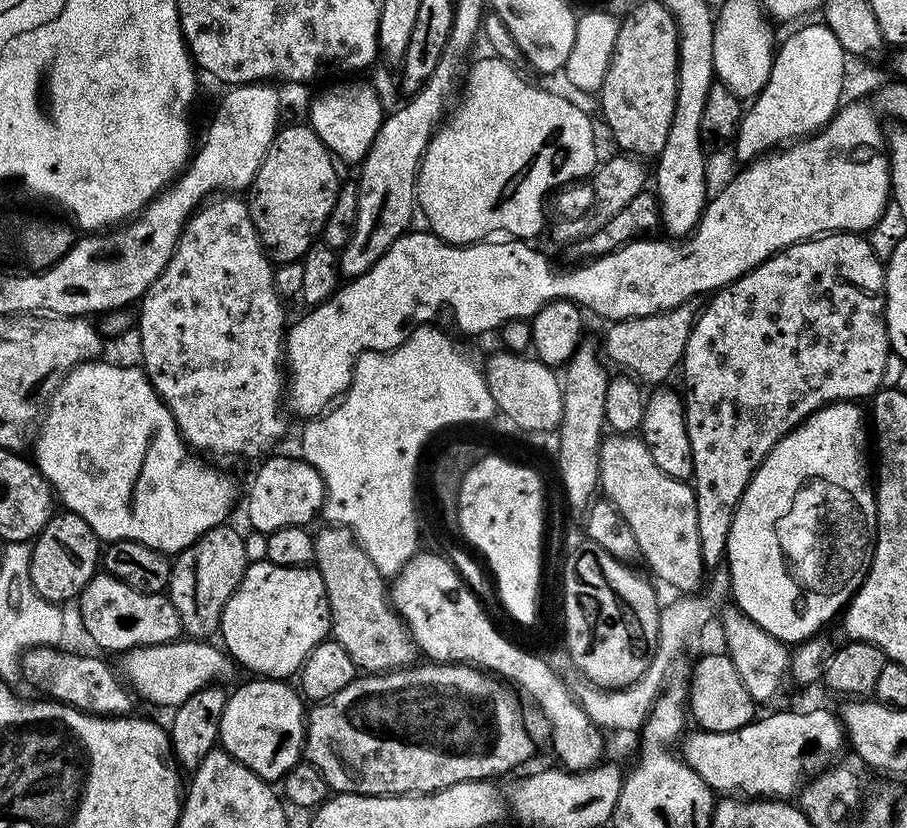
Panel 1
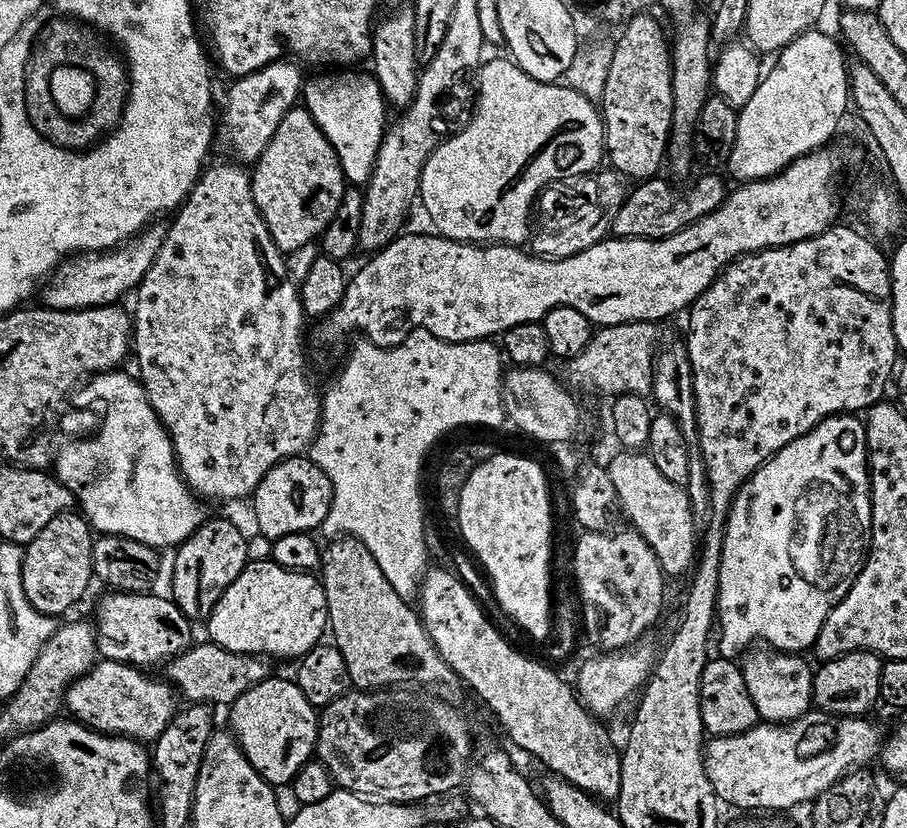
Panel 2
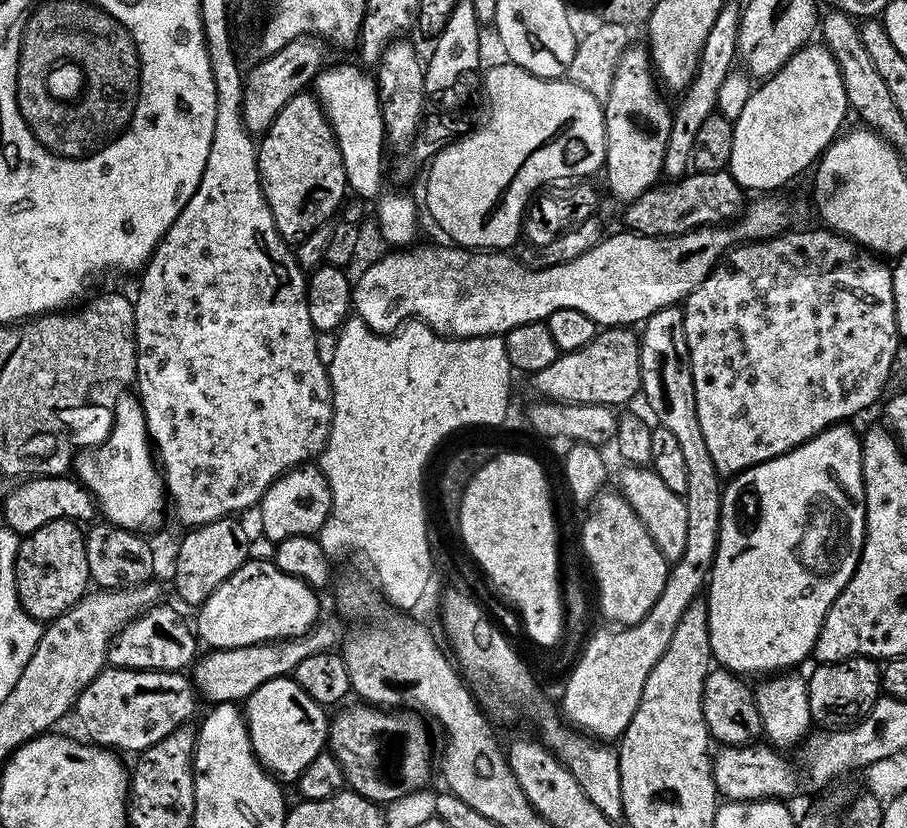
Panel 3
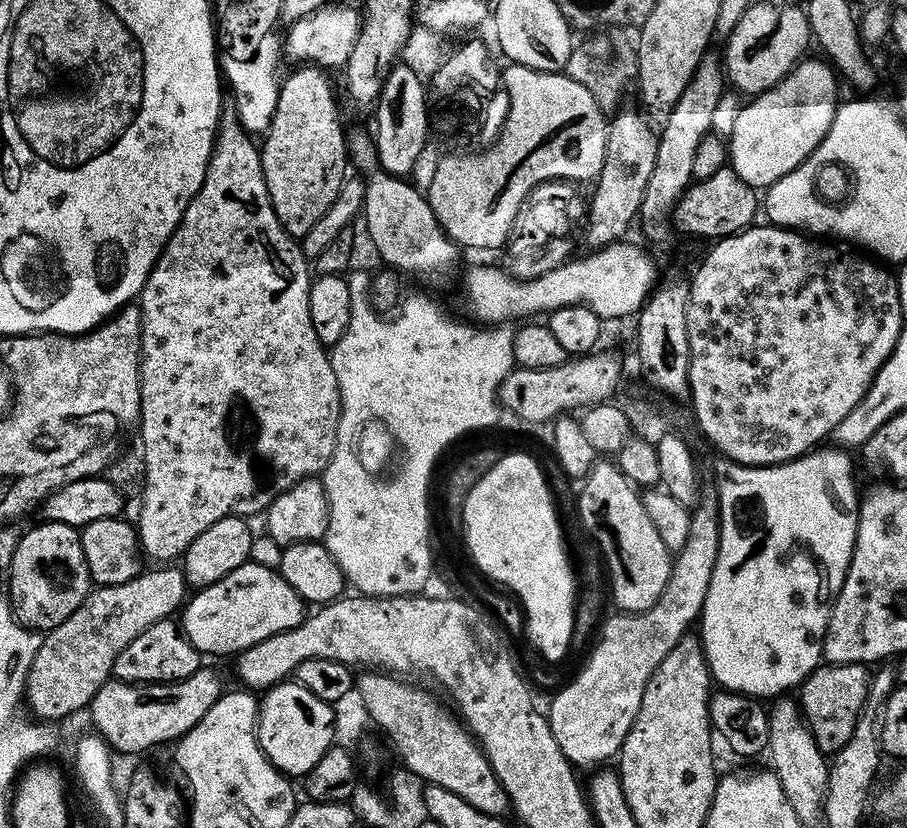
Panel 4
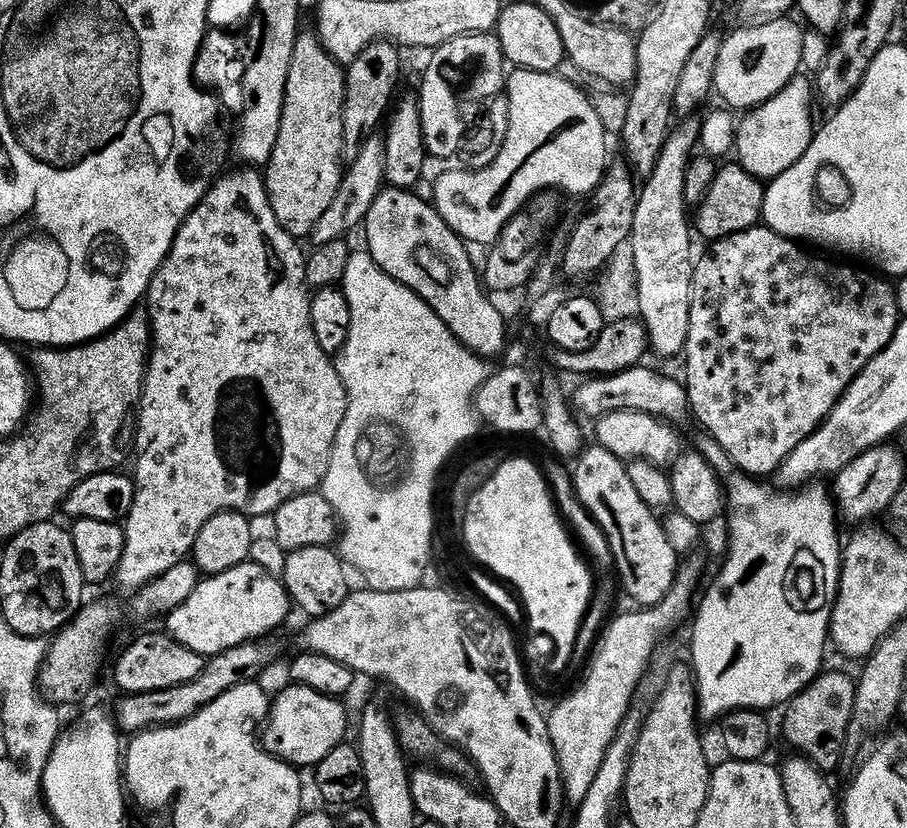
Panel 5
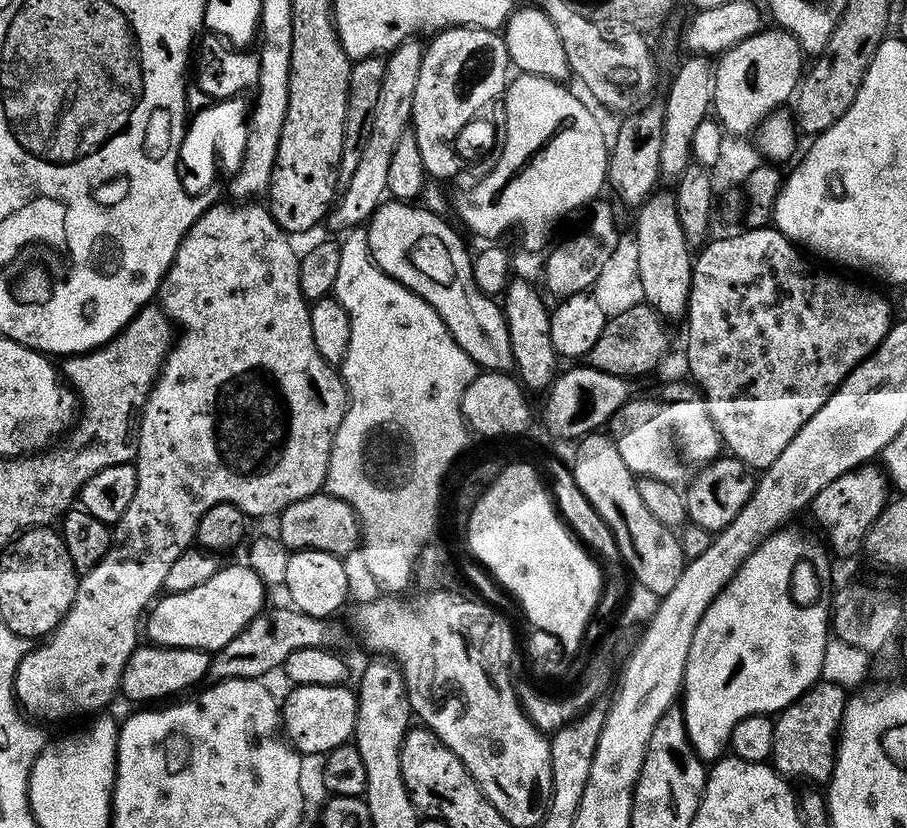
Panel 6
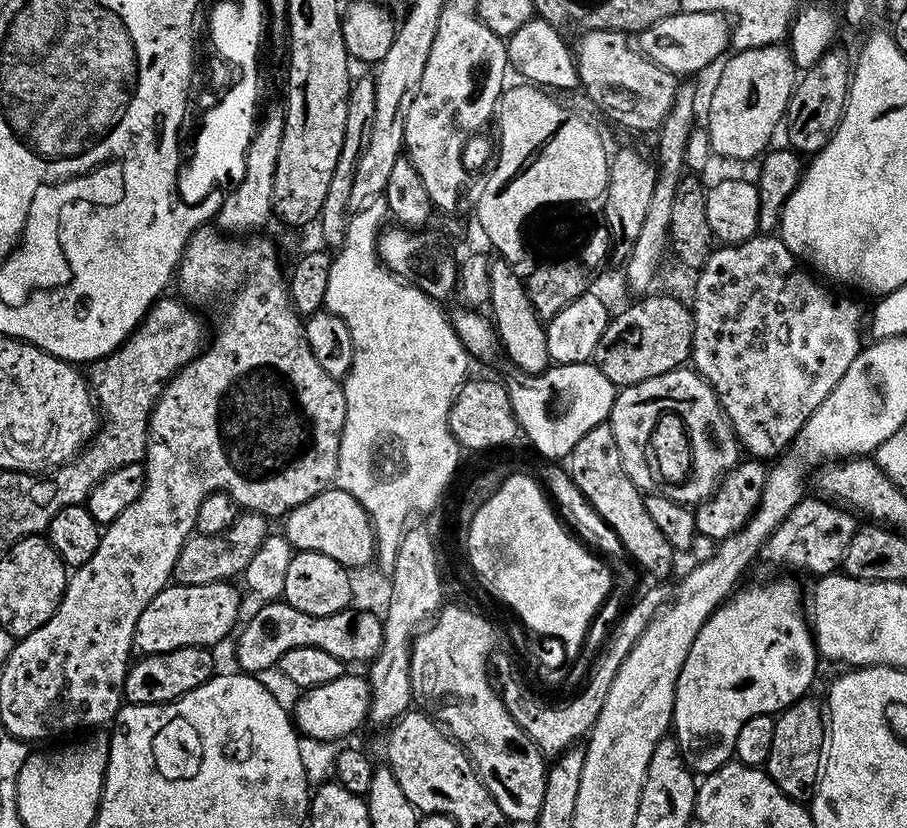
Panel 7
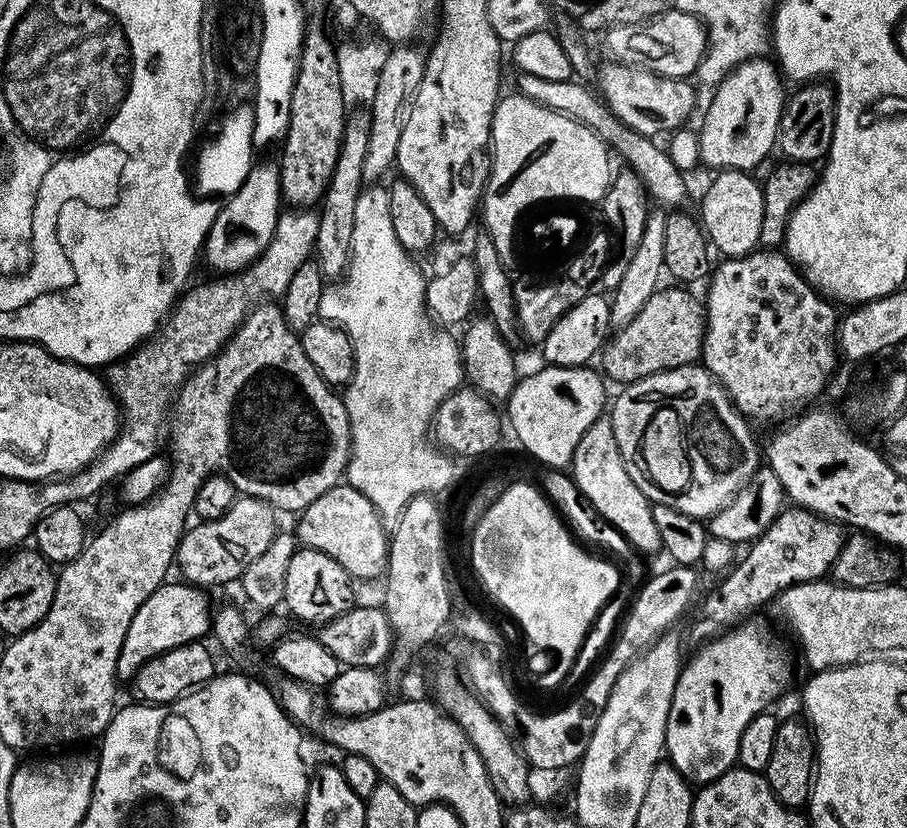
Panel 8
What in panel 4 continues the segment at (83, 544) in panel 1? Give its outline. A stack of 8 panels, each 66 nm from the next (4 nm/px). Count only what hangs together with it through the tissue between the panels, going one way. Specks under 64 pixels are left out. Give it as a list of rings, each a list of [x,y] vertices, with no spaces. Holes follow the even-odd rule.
[[[53,520],[39,523],[21,535],[14,550],[14,558],[6,570],[6,599],[25,628],[51,630],[82,606],[90,591],[90,577],[79,531]]]

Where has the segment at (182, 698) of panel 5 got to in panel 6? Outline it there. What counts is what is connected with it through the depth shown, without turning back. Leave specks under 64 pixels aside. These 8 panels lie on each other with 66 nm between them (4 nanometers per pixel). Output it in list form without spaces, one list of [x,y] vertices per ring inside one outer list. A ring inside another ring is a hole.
[[[265,607],[243,628],[226,646],[222,646],[211,657],[210,676],[218,680],[260,680],[267,672],[283,669],[286,658],[294,654],[294,650],[303,648],[339,649],[344,640],[344,628],[339,619],[327,616],[311,616],[300,612],[297,608]]]

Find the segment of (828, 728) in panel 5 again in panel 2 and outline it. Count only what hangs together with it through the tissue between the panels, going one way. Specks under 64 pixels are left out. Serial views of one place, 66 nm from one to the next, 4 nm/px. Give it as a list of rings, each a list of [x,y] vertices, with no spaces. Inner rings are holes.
[[[854,648],[833,655],[831,660],[825,660],[812,674],[812,702],[819,711],[829,712],[831,716],[864,716],[868,714],[880,700],[882,686],[882,666],[884,660],[880,653],[867,648]]]

